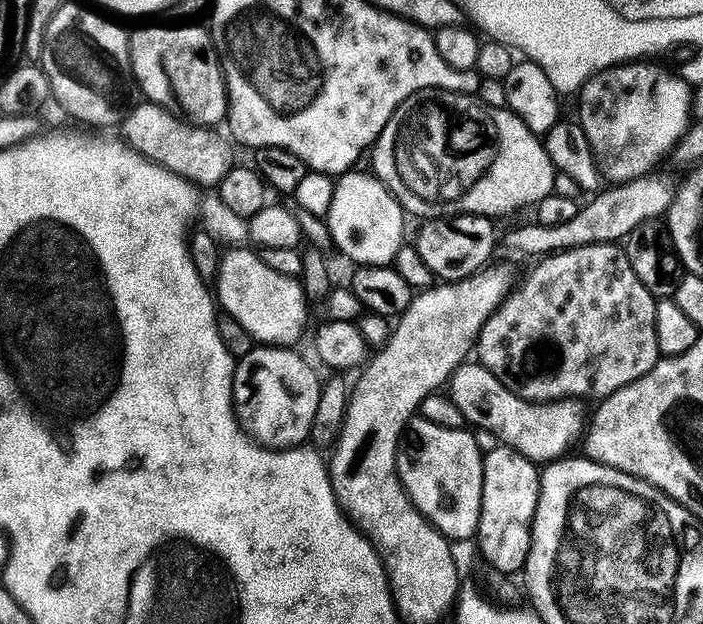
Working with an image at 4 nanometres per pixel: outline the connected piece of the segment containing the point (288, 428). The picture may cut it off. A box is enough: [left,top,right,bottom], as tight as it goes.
[234,346,322,450]

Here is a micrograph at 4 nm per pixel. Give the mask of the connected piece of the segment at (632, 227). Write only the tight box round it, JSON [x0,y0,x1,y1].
[502,178,674,258]

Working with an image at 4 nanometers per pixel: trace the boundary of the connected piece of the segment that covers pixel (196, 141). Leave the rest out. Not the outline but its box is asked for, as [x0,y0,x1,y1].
[122,104,234,189]

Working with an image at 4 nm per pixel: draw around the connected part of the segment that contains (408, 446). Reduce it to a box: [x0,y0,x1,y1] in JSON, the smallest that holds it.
[396,418,484,541]

